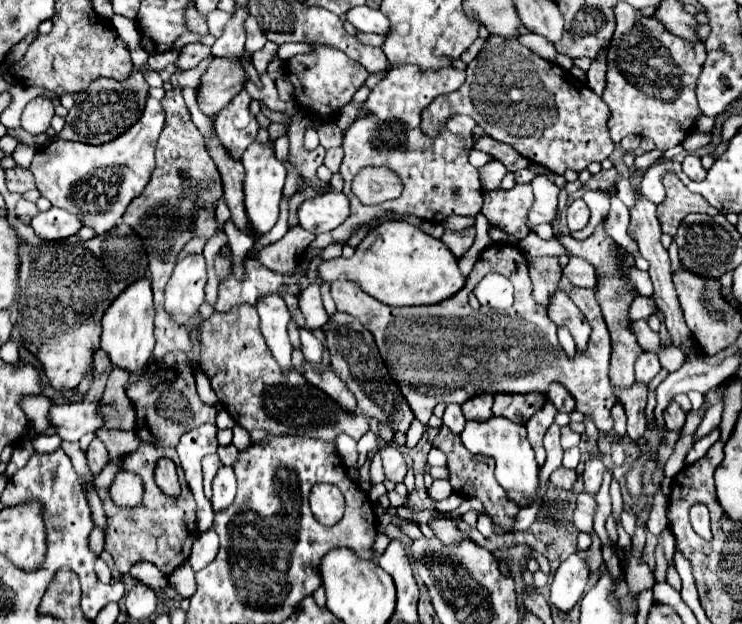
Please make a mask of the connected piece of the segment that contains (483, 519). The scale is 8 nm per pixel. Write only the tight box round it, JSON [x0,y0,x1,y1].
[477,513,493,537]

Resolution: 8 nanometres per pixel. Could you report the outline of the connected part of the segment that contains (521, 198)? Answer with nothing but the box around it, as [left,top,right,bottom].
[481,184,533,240]

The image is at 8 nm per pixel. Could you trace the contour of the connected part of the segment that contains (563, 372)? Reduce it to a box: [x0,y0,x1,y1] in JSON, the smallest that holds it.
[331,242,617,432]

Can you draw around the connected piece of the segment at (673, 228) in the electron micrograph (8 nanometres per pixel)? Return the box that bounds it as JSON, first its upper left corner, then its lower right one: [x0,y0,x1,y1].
[657,174,719,236]

